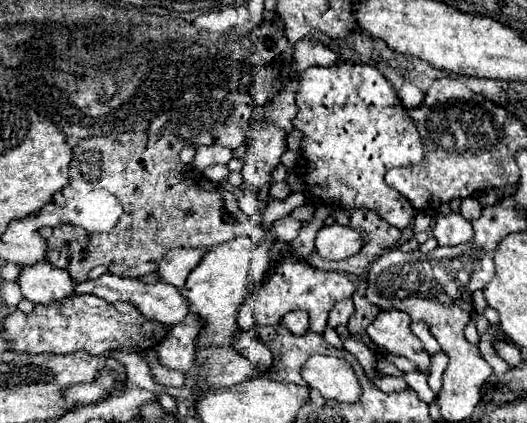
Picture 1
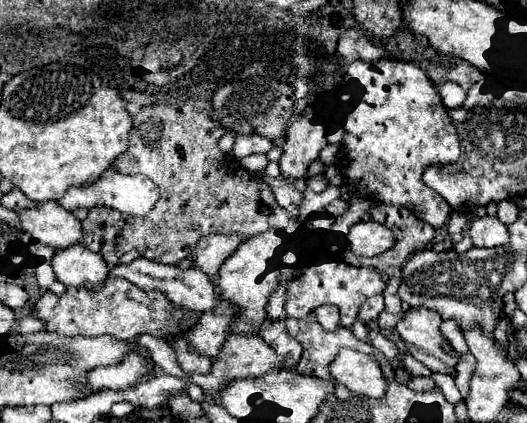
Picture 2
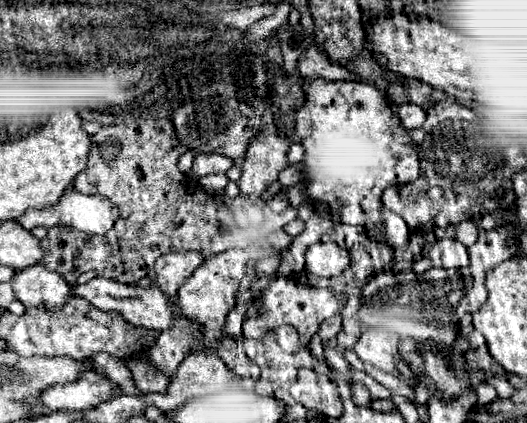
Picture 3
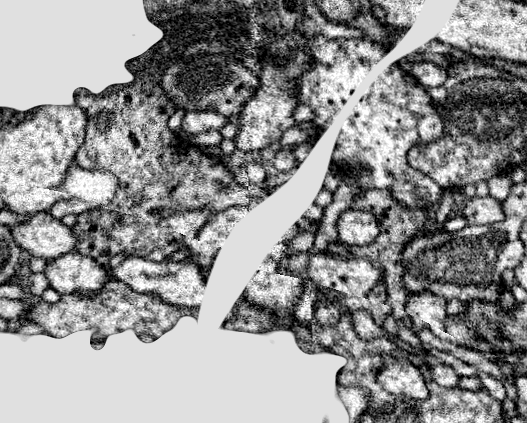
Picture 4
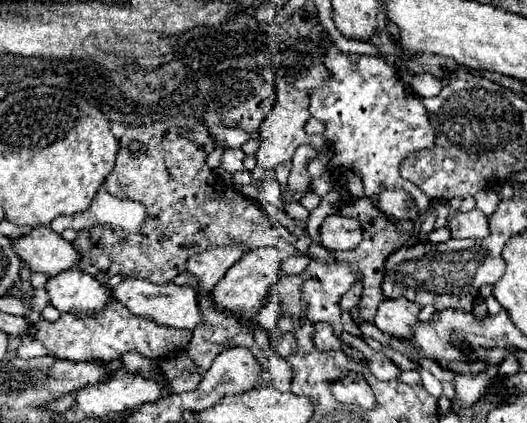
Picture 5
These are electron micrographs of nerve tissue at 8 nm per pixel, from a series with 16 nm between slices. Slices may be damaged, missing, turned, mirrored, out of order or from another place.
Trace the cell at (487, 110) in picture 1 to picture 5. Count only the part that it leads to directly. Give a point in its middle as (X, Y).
(483, 131)

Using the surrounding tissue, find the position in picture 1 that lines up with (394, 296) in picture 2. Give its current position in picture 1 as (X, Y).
(362, 299)

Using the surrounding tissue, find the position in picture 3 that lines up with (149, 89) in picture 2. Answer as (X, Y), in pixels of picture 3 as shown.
(108, 108)

